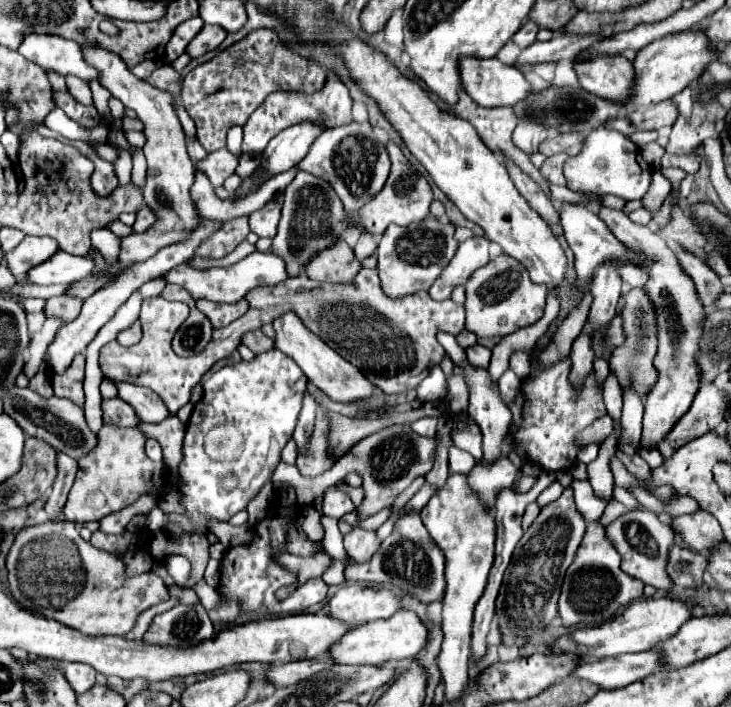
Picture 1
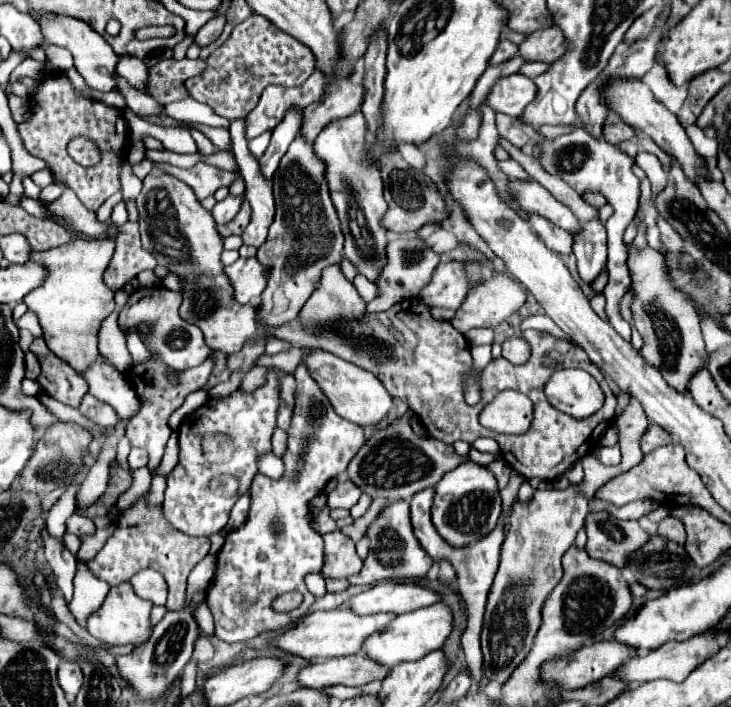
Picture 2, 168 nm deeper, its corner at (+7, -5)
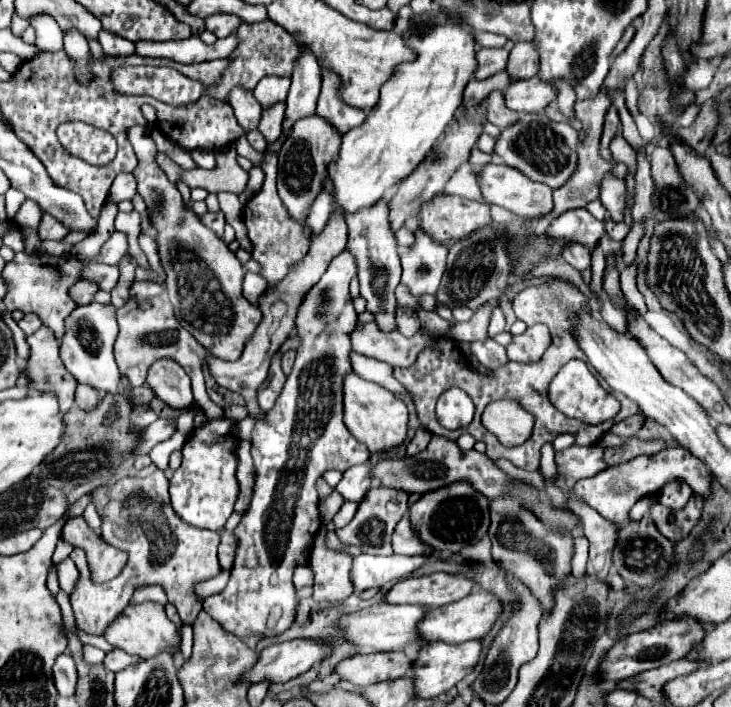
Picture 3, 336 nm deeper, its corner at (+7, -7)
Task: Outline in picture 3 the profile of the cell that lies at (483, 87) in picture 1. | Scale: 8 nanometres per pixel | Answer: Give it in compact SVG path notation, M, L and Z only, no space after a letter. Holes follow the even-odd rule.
M534 76L512 82L504 92L504 100L506 106L514 112L538 112L556 100L556 90L552 84L542 82L538 76Z

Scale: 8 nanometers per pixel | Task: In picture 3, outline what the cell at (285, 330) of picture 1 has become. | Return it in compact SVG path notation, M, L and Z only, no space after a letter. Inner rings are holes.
M350 372L344 378L344 424L346 428L368 446L370 452L380 452L392 446L398 446L406 436L408 426L408 408L390 390L382 388L376 382L360 378L356 372Z

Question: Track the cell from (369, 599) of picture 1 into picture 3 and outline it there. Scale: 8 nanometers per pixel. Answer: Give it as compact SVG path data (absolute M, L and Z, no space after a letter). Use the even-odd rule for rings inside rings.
M436 572L430 576L408 576L398 580L384 596L382 602L390 604L416 604L416 606L444 606L468 596L474 582L464 574Z

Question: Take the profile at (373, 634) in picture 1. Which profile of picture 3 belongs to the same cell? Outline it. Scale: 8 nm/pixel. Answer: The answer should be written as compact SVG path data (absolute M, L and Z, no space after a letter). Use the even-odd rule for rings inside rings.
M478 588L458 602L438 606L438 608L430 608L418 624L420 642L440 640L440 642L446 642L446 644L460 644L460 642L466 642L466 640L478 640L484 634L488 634L490 626L498 620L500 612L502 612L502 604L490 592L484 592L482 588Z

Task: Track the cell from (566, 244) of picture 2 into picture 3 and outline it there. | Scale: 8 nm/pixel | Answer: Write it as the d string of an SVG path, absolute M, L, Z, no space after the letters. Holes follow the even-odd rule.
M564 242L560 256L562 256L570 266L574 266L576 270L590 268L590 250L588 250L586 246L582 246L582 244Z

